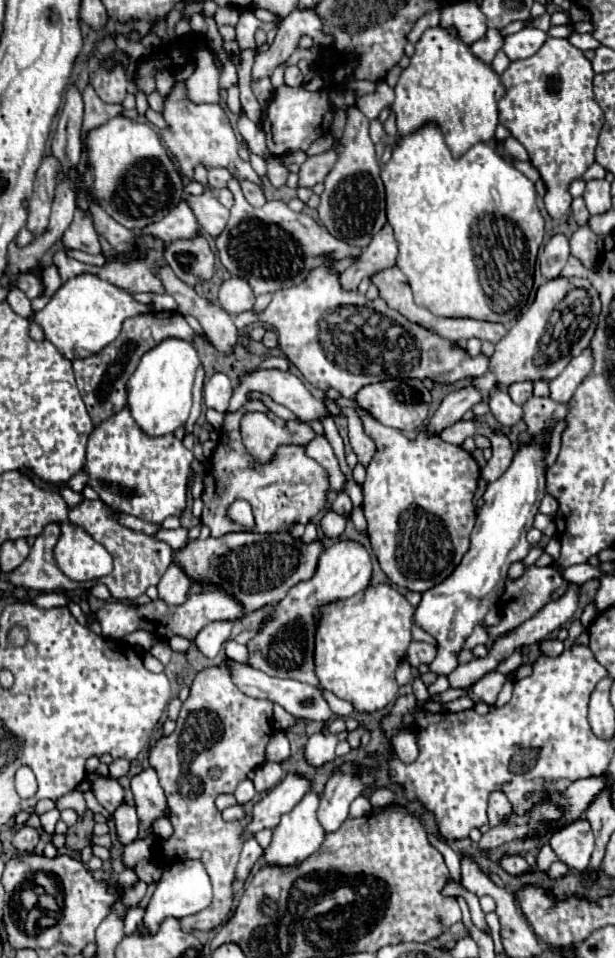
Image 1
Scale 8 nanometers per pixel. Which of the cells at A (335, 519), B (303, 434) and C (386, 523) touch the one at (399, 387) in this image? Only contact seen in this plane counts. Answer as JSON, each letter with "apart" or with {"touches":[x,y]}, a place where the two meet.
{"A":"apart","B":"apart","C":{"touches":[381,422]}}

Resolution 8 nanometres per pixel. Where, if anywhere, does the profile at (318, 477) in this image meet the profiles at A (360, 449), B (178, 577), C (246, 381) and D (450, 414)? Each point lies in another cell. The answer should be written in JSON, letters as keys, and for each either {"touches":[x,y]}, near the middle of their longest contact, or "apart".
{"A":"apart","B":"apart","C":{"touches":[238,408]},"D":"apart"}

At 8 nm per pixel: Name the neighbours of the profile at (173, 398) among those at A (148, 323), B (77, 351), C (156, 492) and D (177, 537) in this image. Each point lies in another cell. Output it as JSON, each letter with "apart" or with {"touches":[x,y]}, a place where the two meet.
{"A":{"touches":[143,355]},"B":"apart","C":{"touches":[142,427]},"D":"apart"}

